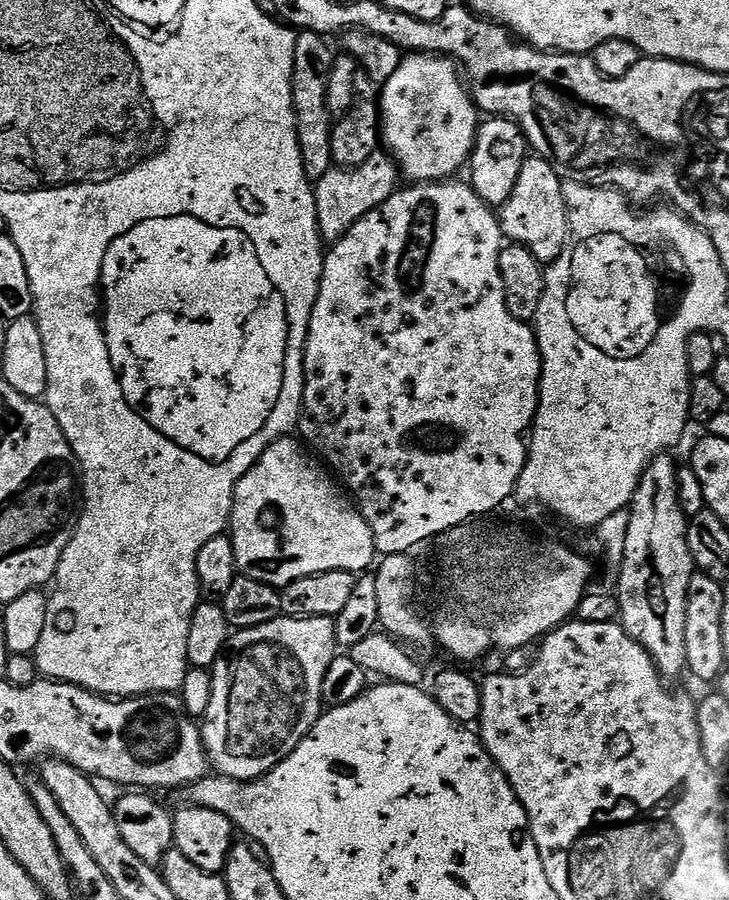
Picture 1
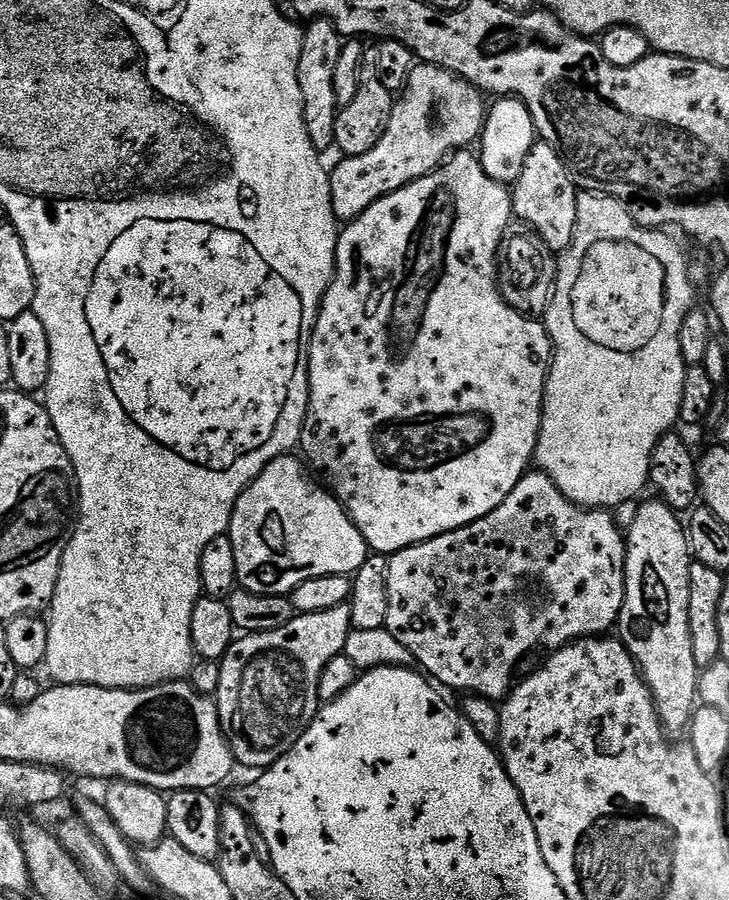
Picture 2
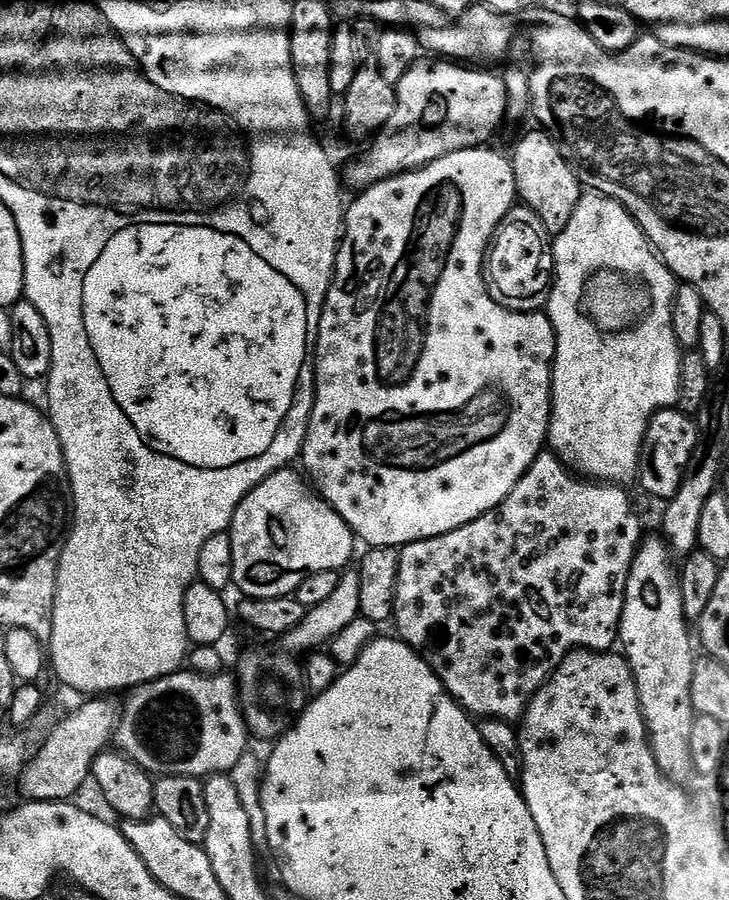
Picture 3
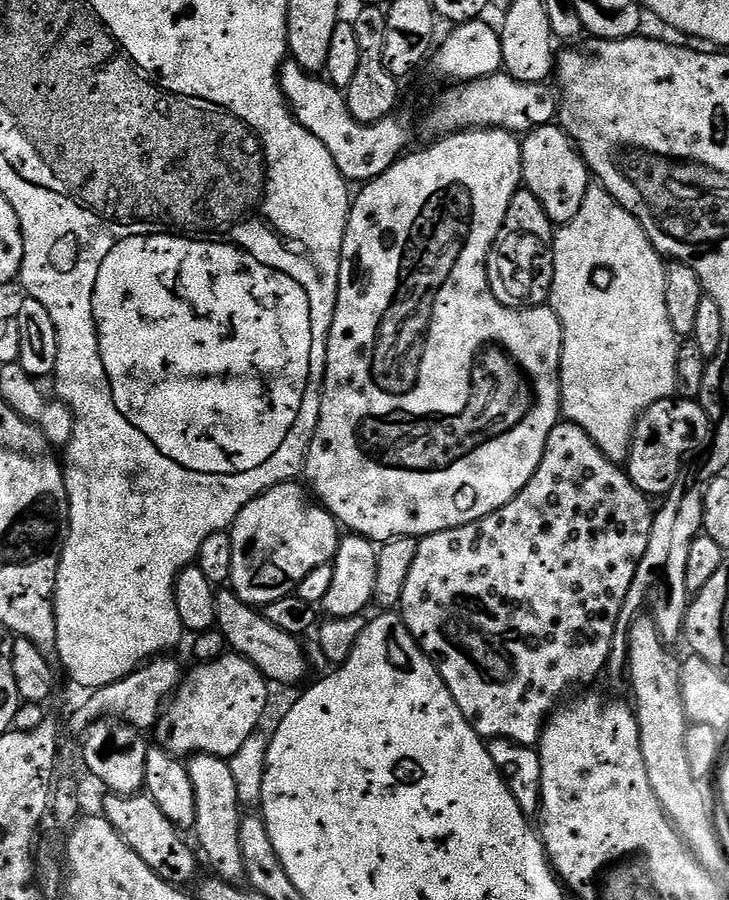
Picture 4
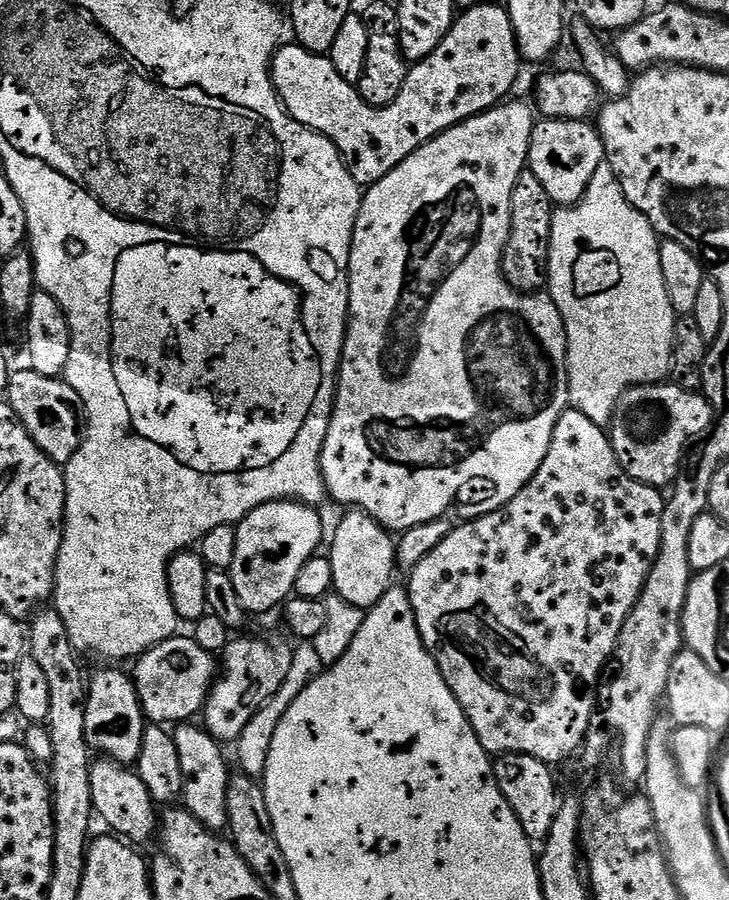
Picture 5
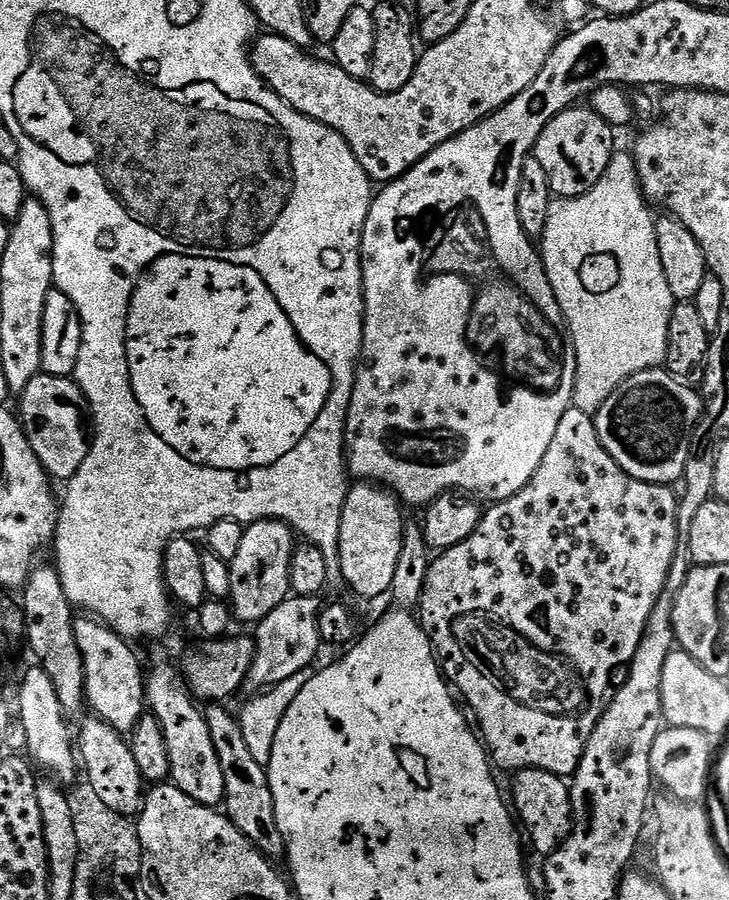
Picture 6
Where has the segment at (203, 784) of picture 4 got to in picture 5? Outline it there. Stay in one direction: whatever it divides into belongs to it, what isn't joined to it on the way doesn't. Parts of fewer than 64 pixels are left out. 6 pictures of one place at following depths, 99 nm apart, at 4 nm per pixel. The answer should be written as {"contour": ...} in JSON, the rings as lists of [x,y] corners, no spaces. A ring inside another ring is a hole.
{"contour":[[[188,722],[172,732],[174,746],[178,746],[178,762],[182,766],[182,804],[190,814],[194,814],[194,818],[198,818],[198,822],[202,822],[202,826],[224,830],[228,827],[226,790],[230,767],[224,761],[221,741],[215,740],[203,727],[195,728],[194,725]]]}

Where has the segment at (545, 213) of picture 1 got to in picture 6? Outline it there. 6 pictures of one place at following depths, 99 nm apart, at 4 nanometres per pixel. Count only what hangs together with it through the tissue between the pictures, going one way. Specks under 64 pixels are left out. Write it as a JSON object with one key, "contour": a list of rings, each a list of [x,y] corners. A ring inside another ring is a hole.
{"contour":[[[573,106],[555,116],[542,130],[534,149],[534,158],[542,162],[542,170],[546,170],[546,178],[550,178],[553,193],[560,198],[575,198],[593,188],[608,172],[612,157],[618,151],[615,135],[617,136],[617,133],[612,125],[607,124],[590,106]]]}

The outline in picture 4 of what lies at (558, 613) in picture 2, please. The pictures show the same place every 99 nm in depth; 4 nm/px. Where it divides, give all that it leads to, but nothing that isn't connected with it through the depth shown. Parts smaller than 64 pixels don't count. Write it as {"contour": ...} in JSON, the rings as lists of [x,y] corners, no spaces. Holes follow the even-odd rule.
{"contour":[[[557,422],[554,430],[550,430],[550,438],[546,442],[546,451],[538,470],[509,504],[466,526],[430,534],[417,543],[414,566],[410,566],[410,575],[406,578],[406,586],[402,590],[398,612],[403,616],[404,625],[408,627],[420,649],[431,658],[432,665],[450,690],[458,710],[462,710],[466,722],[470,722],[472,729],[481,738],[485,741],[506,738],[519,744],[539,745],[544,725],[557,711],[556,699],[563,692],[570,691],[575,684],[590,683],[599,672],[603,673],[607,669],[608,655],[614,642],[614,630],[618,626],[626,594],[630,594],[634,574],[646,554],[646,546],[650,546],[653,515],[649,497],[645,496],[642,490],[638,490],[638,486],[634,486],[621,465],[608,460],[606,454],[598,450],[598,446],[592,441],[590,434],[582,430],[582,426]]]}

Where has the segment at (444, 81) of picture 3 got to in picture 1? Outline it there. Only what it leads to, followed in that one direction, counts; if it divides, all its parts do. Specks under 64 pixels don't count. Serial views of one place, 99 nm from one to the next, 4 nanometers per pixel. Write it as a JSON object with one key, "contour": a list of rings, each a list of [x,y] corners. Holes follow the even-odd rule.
{"contour":[[[377,154],[357,168],[333,167],[320,180],[315,181],[316,213],[318,230],[325,241],[335,242],[342,239],[359,220],[370,214],[382,202],[386,202],[398,190],[398,165],[391,156]]]}

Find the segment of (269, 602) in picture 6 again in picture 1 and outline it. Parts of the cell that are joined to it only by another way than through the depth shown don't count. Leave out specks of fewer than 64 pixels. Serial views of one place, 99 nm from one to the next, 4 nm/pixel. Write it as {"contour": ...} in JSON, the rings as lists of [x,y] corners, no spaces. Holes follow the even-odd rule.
{"contour":[[[292,438],[276,440],[260,455],[253,468],[237,482],[236,492],[232,496],[230,535],[239,575],[249,576],[254,582],[269,584],[277,590],[282,590],[298,578],[323,572],[342,570],[367,573],[378,556],[374,534],[360,509],[351,499],[343,500],[340,497],[341,489],[335,483],[332,485],[300,453],[301,445],[297,444]]]}

